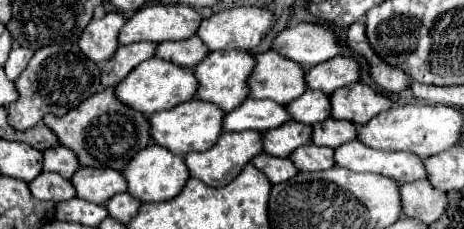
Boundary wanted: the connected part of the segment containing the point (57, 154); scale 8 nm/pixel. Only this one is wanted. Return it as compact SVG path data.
M56 145L52 149L44 151L44 171L56 171L62 177L70 179L76 169L78 169L78 157L74 155L74 151L70 151L64 145Z

